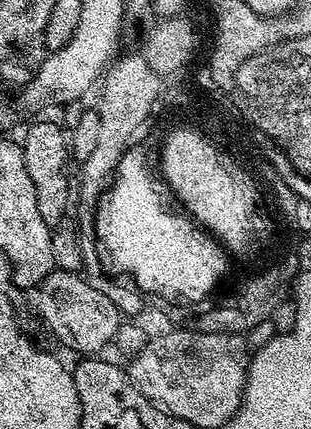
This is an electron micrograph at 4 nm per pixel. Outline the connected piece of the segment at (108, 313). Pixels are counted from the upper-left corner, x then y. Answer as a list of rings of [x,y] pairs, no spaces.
[[[61,268],[52,271],[37,289],[39,313],[48,329],[79,355],[95,355],[114,342],[123,319],[109,297],[95,289],[82,274]]]

